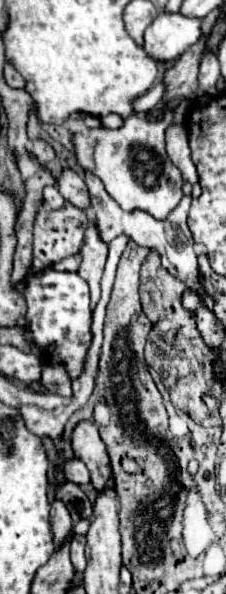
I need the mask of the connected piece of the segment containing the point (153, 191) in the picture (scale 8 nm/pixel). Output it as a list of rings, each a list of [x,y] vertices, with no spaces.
[[[132,113],[120,129],[90,129],[88,135],[72,133],[72,145],[82,169],[102,179],[108,195],[124,211],[146,211],[156,219],[166,219],[182,199],[182,173],[168,159],[164,149],[164,119],[150,121]]]

